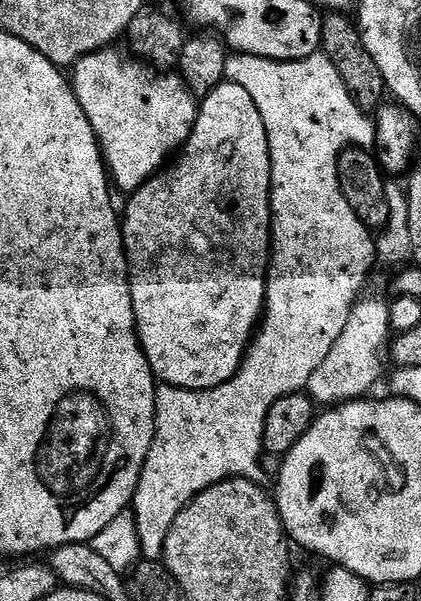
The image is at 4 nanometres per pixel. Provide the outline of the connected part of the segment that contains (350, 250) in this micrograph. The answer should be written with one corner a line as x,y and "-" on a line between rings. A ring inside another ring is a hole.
233,54
225,64
225,78
230,84
243,86
243,90
251,94
255,106
259,106
271,154
273,185
269,191
269,204
273,207
273,243
269,281
265,284
263,323
245,350
241,368
230,380
223,382
223,386
202,392
170,384
158,387
155,434
151,450
143,462
131,511
120,512
91,541
93,549
106,559
106,563
122,574
130,571
141,557
155,561
164,557
167,534
175,518
203,490
224,480
234,480
236,476
264,485
265,473
269,478
275,478
281,472
283,458
265,452
263,426
267,422
267,410
271,410
279,398
300,392
308,385
311,374
315,374
331,346
335,346
339,334
343,334
349,311
362,295
361,287
369,271
375,268
377,246
374,233
357,217
355,210
347,206
347,198
343,198
339,186
337,160
344,148
376,145
377,125
374,117
354,102
337,67
323,54
283,61

